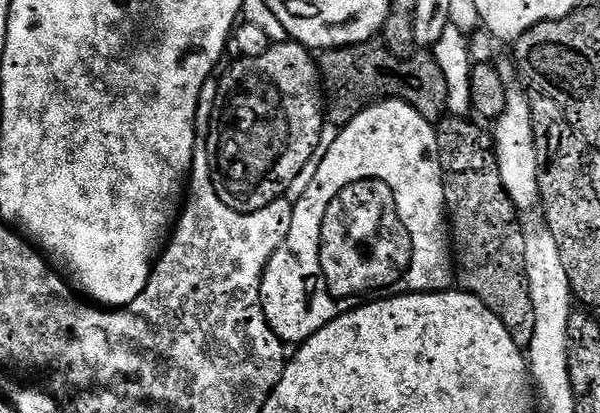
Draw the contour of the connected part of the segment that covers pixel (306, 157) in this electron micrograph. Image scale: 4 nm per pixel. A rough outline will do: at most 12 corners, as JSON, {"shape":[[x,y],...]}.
{"shape":[[276,43],[219,83],[211,183],[284,198],[325,128],[316,56]]}

